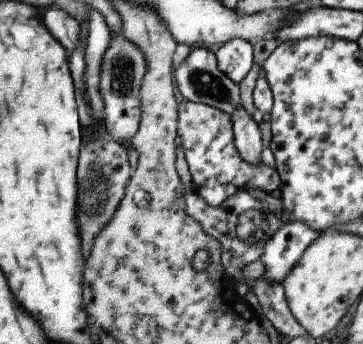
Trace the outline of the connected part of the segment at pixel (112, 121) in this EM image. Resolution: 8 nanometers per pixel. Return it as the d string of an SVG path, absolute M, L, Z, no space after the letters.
M122 32L113 34L109 41L109 48L103 54L103 66L101 67L101 82L99 92L103 96L105 108L103 108L103 126L111 134L115 142L124 146L137 134L141 122L141 102L139 102L139 90L143 76L147 72L147 62L143 52L129 42Z

